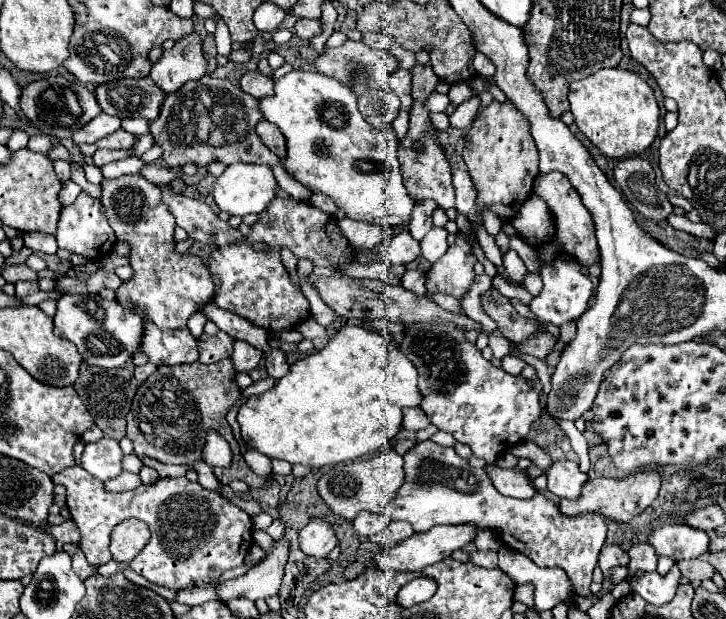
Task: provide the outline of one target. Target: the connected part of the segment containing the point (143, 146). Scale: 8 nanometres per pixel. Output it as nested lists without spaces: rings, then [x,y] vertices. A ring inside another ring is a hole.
[[[145,134],[145,136],[139,136],[137,138],[137,144],[133,146],[133,150],[135,150],[135,156],[141,156],[141,154],[145,154],[151,146],[155,146],[155,138],[151,136],[151,134]]]

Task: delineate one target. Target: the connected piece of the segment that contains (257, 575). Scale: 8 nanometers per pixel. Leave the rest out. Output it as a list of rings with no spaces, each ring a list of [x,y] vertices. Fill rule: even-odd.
[[[285,538],[277,540],[275,550],[255,568],[251,568],[245,576],[235,578],[235,580],[227,580],[223,584],[219,584],[217,590],[217,598],[221,602],[229,602],[235,598],[247,598],[247,600],[267,600],[271,596],[279,594],[279,586],[281,586],[281,578],[283,578],[283,568],[287,562],[287,546],[289,542]]]

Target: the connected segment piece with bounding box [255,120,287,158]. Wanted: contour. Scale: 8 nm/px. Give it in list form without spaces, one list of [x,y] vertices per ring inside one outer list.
[[[261,120],[255,130],[257,130],[259,138],[263,140],[263,144],[265,144],[273,154],[277,154],[279,158],[285,158],[285,156],[287,156],[285,136],[281,134],[281,130],[279,130],[275,124],[271,124],[271,122],[267,122],[267,120]]]

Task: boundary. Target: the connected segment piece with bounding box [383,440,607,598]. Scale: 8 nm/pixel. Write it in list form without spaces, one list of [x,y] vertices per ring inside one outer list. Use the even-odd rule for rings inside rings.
[[[425,440],[425,442],[417,442],[405,456],[405,480],[401,484],[401,488],[397,490],[395,498],[383,508],[383,512],[387,516],[391,516],[393,520],[405,520],[413,526],[415,532],[427,532],[437,524],[475,524],[481,530],[497,530],[501,534],[501,540],[529,556],[537,566],[547,566],[547,568],[561,568],[569,574],[575,592],[579,596],[591,596],[589,584],[591,584],[591,576],[593,576],[593,568],[597,564],[597,556],[605,544],[607,538],[607,522],[599,516],[599,514],[583,514],[583,516],[565,516],[561,514],[553,500],[545,498],[543,494],[535,494],[529,500],[517,500],[517,498],[507,498],[503,494],[499,494],[491,482],[491,478],[487,476],[487,472],[483,468],[471,468],[467,464],[467,460],[459,458],[455,454],[453,448],[445,448],[435,444],[433,440]]]

